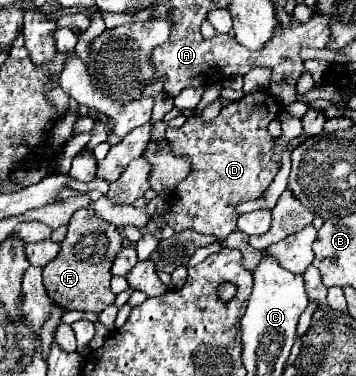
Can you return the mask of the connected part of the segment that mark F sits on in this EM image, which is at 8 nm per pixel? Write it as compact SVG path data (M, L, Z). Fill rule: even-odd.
M89 208L77 210L69 222L67 238L63 240L59 254L43 268L47 296L63 310L103 312L115 300L115 294L109 290L109 280L113 258L121 246L123 238L113 224L95 216L95 212Z

